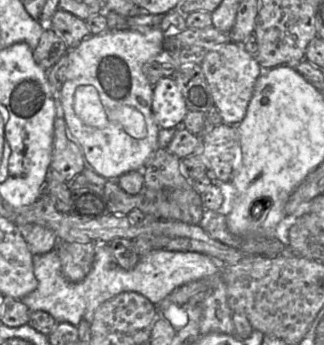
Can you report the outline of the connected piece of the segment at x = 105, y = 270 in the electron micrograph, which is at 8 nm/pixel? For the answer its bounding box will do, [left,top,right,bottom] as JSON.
[23,241,225,326]

